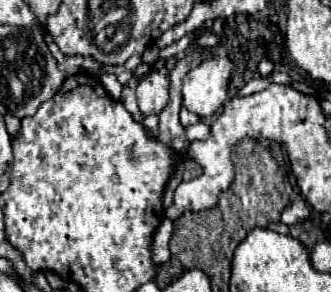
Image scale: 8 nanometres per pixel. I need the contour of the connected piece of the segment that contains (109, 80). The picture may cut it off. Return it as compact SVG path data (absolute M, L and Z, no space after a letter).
M101 73L100 80L105 90L109 92L109 95L115 100L119 100L122 93L123 85L119 83L119 81L117 80L117 76L114 74Z

